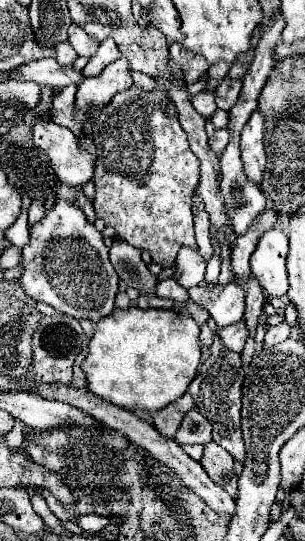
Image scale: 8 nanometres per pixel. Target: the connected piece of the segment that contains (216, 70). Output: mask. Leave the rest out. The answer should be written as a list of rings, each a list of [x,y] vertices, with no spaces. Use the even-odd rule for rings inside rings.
[[[219,62],[219,64],[211,66],[211,68],[207,70],[207,74],[209,74],[209,82],[207,82],[207,88],[205,88],[205,90],[215,90],[215,88],[219,86],[219,82],[225,78],[225,74],[229,72],[229,68],[231,67],[232,64],[227,62]]]

